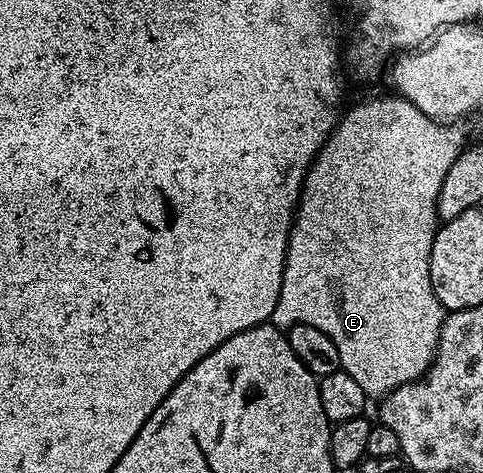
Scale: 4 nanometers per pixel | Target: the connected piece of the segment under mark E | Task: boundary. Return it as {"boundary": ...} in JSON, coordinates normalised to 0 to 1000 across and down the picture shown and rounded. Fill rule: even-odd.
{"boundary":[[[801,199],[789,209],[762,209],[723,235],[718,228],[704,258],[696,262],[687,288],[671,300],[671,311],[648,340],[646,355],[629,378],[629,402],[621,408],[621,425],[605,465],[605,490],[596,497],[596,533],[584,581],[584,619],[561,670],[561,681],[582,696],[631,683],[675,704],[675,712],[692,721],[692,738],[700,738],[704,782],[725,789],[725,797],[733,797],[733,805],[741,805],[741,814],[749,814],[749,822],[766,839],[793,839],[832,814],[855,810],[859,801],[876,797],[886,786],[886,774],[903,761],[911,698],[923,660],[907,628],[899,628],[899,603],[890,603],[890,526],[907,486],[903,444],[915,383],[923,383],[932,349],[940,349],[940,340],[965,311],[961,277],[952,264],[930,264],[925,258],[882,247],[882,239],[865,230],[865,222],[857,222],[834,201]]]}

